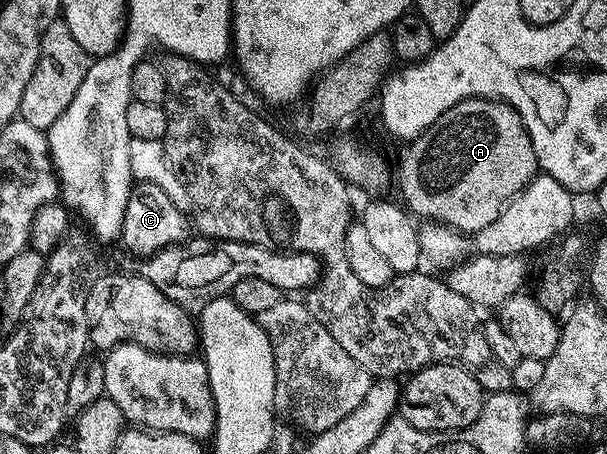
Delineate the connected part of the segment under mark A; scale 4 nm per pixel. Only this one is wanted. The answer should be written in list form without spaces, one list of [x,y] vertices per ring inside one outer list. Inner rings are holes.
[[[465,100],[452,106],[452,110],[440,114],[432,126],[425,128],[415,140],[409,141],[405,148],[406,153],[398,164],[401,203],[415,217],[423,216],[423,221],[453,228],[463,234],[479,232],[488,226],[488,222],[496,222],[506,205],[519,196],[540,172],[536,150],[520,114],[501,100]]]

